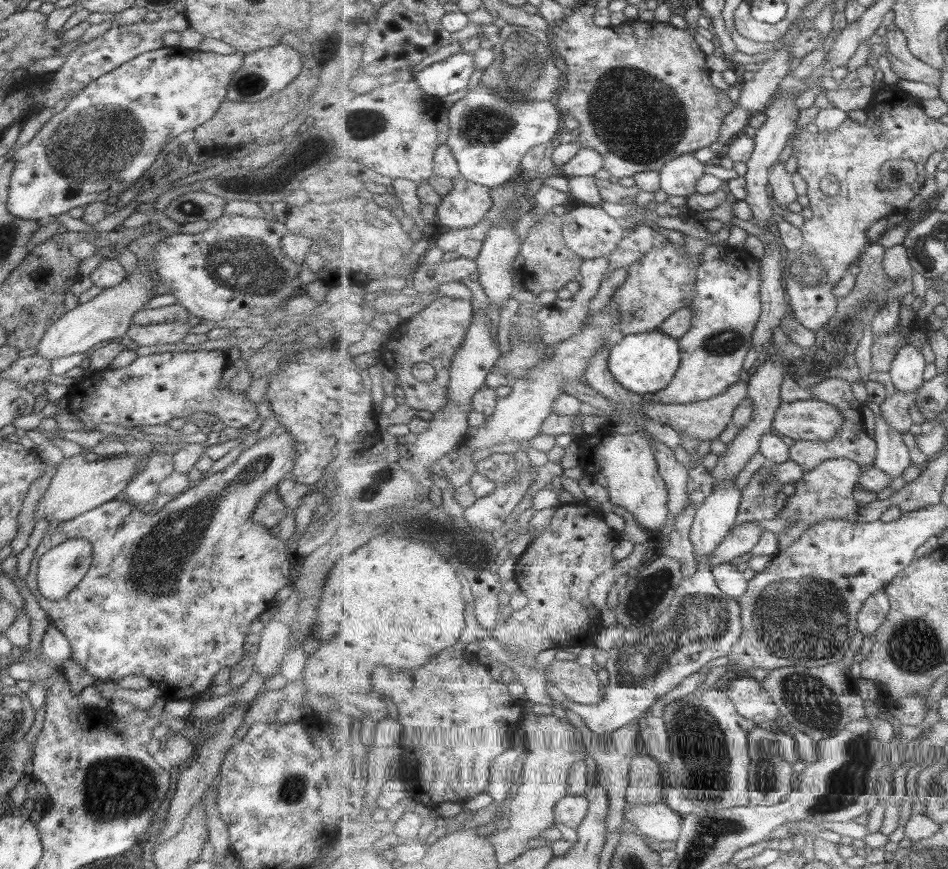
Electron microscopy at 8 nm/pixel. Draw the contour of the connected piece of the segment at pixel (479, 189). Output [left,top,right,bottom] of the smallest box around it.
[438,179,494,229]

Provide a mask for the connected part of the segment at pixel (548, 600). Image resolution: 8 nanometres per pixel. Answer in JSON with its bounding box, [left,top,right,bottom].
[511,503,619,650]

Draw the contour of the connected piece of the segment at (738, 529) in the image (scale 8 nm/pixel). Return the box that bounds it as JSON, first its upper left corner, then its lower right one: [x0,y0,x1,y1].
[710,521,763,568]

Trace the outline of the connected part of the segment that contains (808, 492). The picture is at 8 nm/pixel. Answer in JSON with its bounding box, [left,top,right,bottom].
[776,458,864,552]

